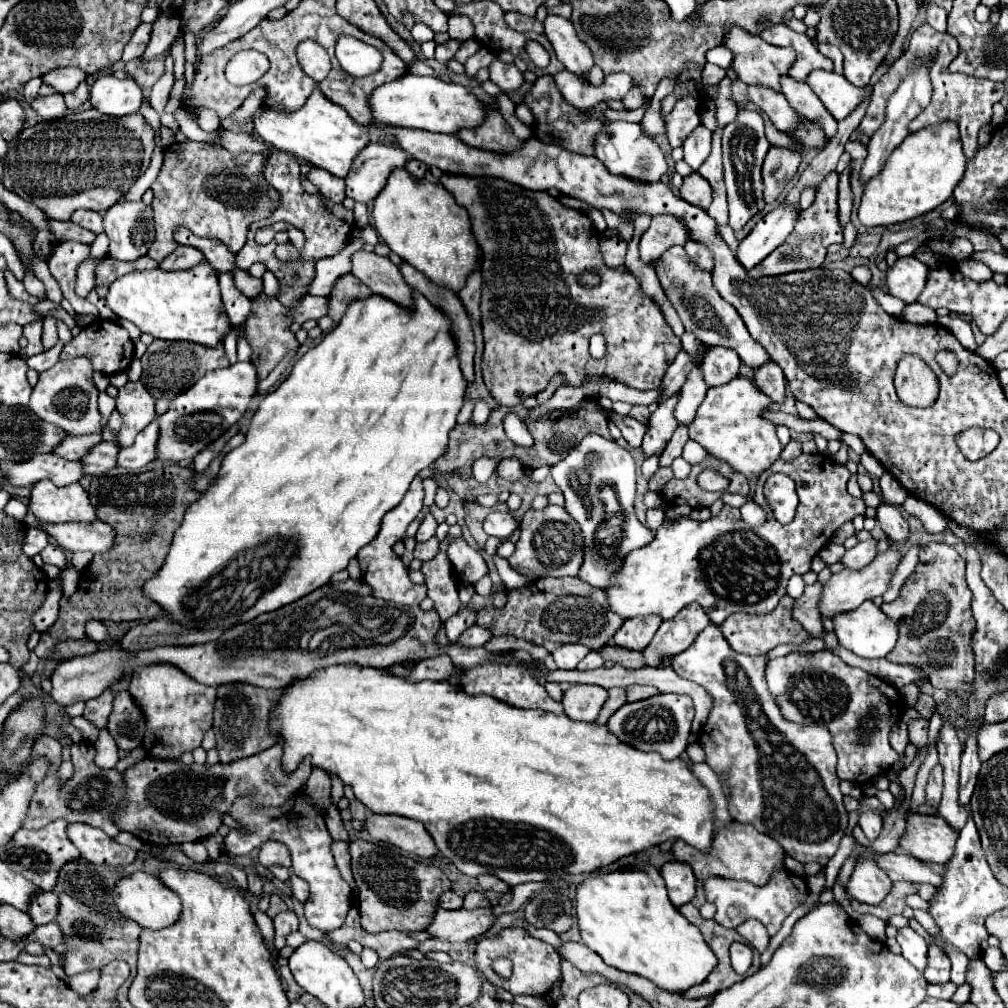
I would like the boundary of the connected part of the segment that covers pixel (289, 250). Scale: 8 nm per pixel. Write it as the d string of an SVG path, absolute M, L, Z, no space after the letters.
M291 242L277 245L275 254L277 254L279 260L285 260L285 262L287 260L299 260L299 252L297 252L297 248Z

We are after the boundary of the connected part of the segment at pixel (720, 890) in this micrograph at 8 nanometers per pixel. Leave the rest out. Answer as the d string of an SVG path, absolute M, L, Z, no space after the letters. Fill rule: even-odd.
M785 870L775 872L773 880L761 888L753 886L745 880L725 880L719 876L711 876L705 882L705 896L707 896L707 902L713 902L717 906L717 914L715 914L717 924L721 924L725 928L737 928L747 918L755 918L765 924L765 928L771 936L775 936L779 932L783 920L793 912L793 908L797 908L801 902L805 902L807 882L805 882L805 878L785 872Z

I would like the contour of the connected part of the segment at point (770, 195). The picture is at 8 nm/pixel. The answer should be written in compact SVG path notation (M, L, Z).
M771 146L765 162L763 162L763 200L767 204L773 204L781 190L789 184L789 180L795 176L797 168L799 168L801 156L797 156L797 152L789 152L787 148L777 148Z

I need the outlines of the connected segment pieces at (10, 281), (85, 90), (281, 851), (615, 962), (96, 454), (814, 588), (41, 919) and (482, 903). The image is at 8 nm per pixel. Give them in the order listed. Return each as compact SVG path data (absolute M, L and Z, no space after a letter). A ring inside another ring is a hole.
M5 270L5 280L7 280L7 286L9 286L9 292L11 292L17 300L31 302L31 304L37 304L37 302L39 302L39 298L33 298L31 294L27 294L27 290L25 290L23 282L19 282L19 280L13 276L13 272Z
M81 84L75 92L65 94L65 104L67 104L69 110L77 110L87 98L89 98L89 86L87 84Z
M265 842L261 848L259 848L259 862L269 868L273 864L281 864L285 868L291 868L291 852L285 844L279 844L279 842Z
M667 862L661 874L653 866L643 866L643 870L619 870L619 872L585 880L577 888L577 922L579 922L583 942L593 952L597 952L607 966L643 976L661 990L683 994L691 986L701 984L717 966L717 956L703 940L703 934L691 922L687 922L687 918L677 910L683 904L691 902L691 898L695 896L695 884L697 880L693 876L693 870L681 862Z
M101 442L89 456L85 456L85 474L87 476L101 476L109 472L111 468L117 466L117 454L119 454L119 444L115 442Z
M815 582L811 586L805 586L805 592L801 598L795 600L793 606L793 618L797 620L812 637L821 637L824 632L823 624L818 609L821 584Z
M41 890L41 896L37 896L37 900L33 900L31 908L29 908L29 916L35 922L35 926L39 924L49 924L57 918L59 912L59 898L55 892L45 892Z
M475 890L467 892L467 896L465 896L465 908L467 908L467 910L485 908L485 906L491 906L491 904L489 904L489 900L487 900L481 892L475 892Z

